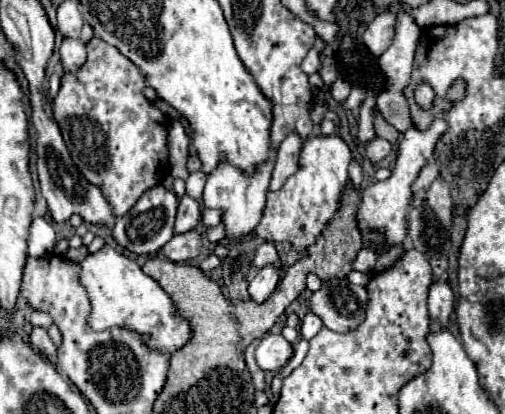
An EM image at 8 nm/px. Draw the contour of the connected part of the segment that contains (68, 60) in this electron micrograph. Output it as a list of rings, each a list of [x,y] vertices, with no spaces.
[[[63,39],[61,63],[65,73],[75,73],[85,63],[85,45],[79,39]]]

